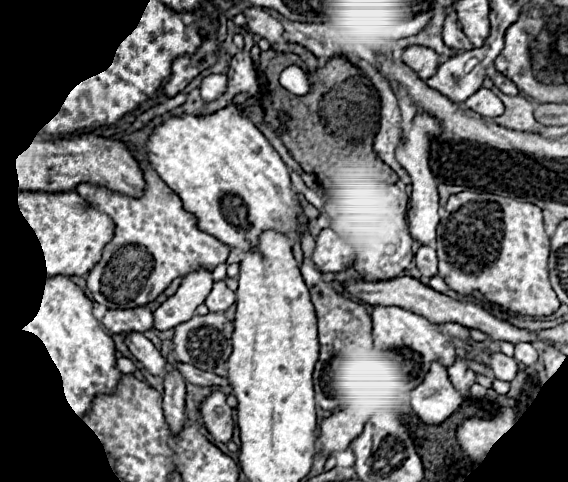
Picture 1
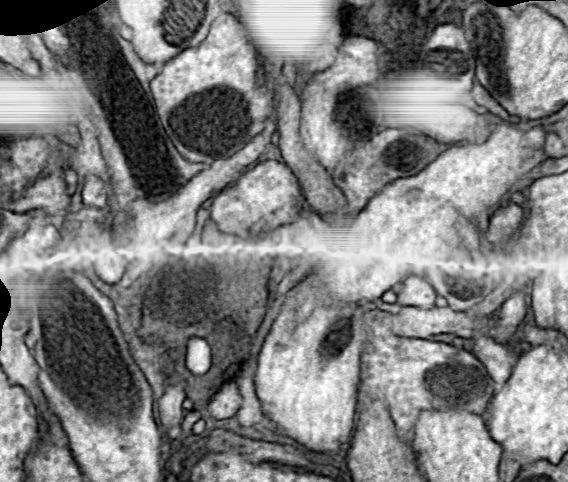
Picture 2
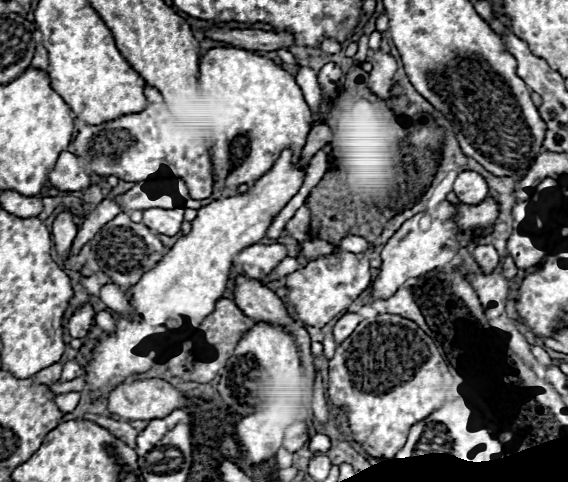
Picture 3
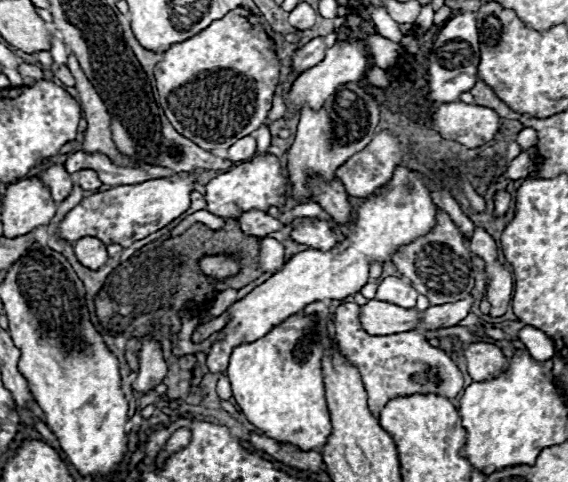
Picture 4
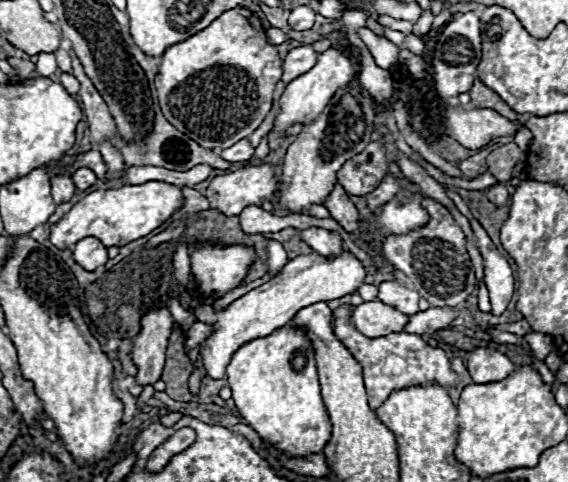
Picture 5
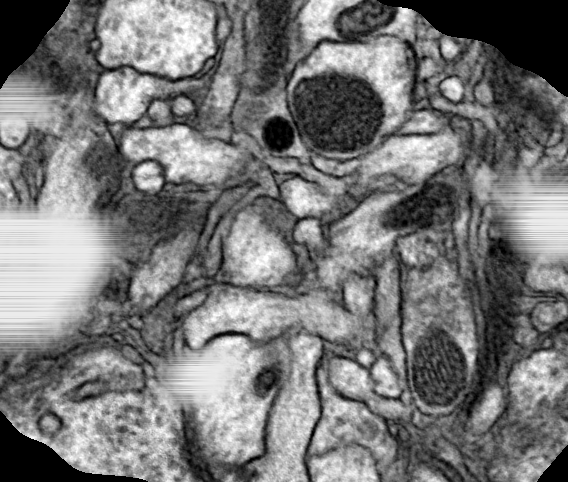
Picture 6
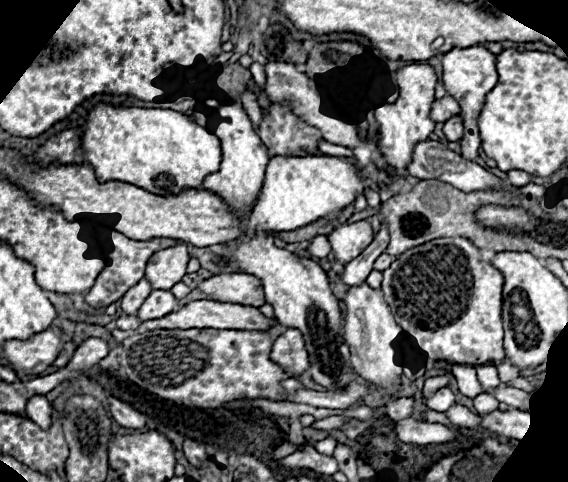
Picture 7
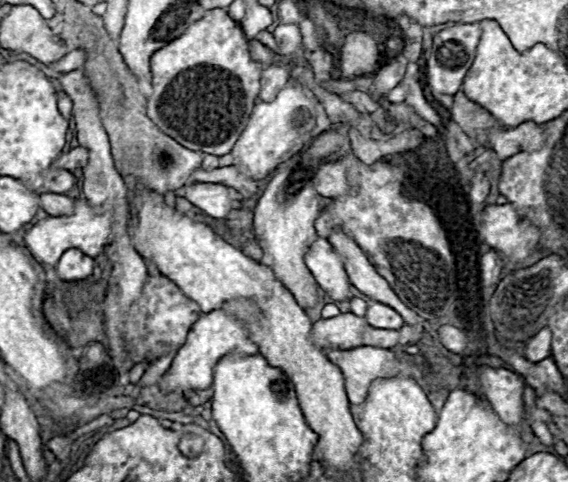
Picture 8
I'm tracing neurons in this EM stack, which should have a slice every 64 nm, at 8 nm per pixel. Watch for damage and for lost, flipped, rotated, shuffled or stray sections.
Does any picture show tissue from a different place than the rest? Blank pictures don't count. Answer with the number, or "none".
none

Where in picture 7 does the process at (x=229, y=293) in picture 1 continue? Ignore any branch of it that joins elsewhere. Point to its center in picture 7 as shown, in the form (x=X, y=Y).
(x=158, y=304)

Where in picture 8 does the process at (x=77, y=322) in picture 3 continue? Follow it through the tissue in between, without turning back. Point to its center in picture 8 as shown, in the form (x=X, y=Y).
(x=480, y=187)

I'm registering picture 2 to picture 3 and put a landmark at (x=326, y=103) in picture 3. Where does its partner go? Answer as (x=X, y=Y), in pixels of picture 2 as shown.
(x=233, y=378)

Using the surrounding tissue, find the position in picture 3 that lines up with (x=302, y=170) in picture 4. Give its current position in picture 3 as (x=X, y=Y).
(x=283, y=314)

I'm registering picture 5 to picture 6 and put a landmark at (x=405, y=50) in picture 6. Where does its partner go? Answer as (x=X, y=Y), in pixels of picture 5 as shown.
(x=240, y=12)

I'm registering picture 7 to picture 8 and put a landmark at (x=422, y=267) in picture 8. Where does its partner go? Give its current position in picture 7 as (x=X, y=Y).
(x=172, y=365)

